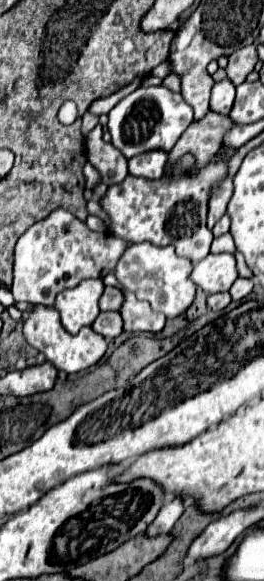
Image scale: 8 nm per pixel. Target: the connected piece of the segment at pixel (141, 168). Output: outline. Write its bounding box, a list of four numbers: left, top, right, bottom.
[129,151,169,179]

